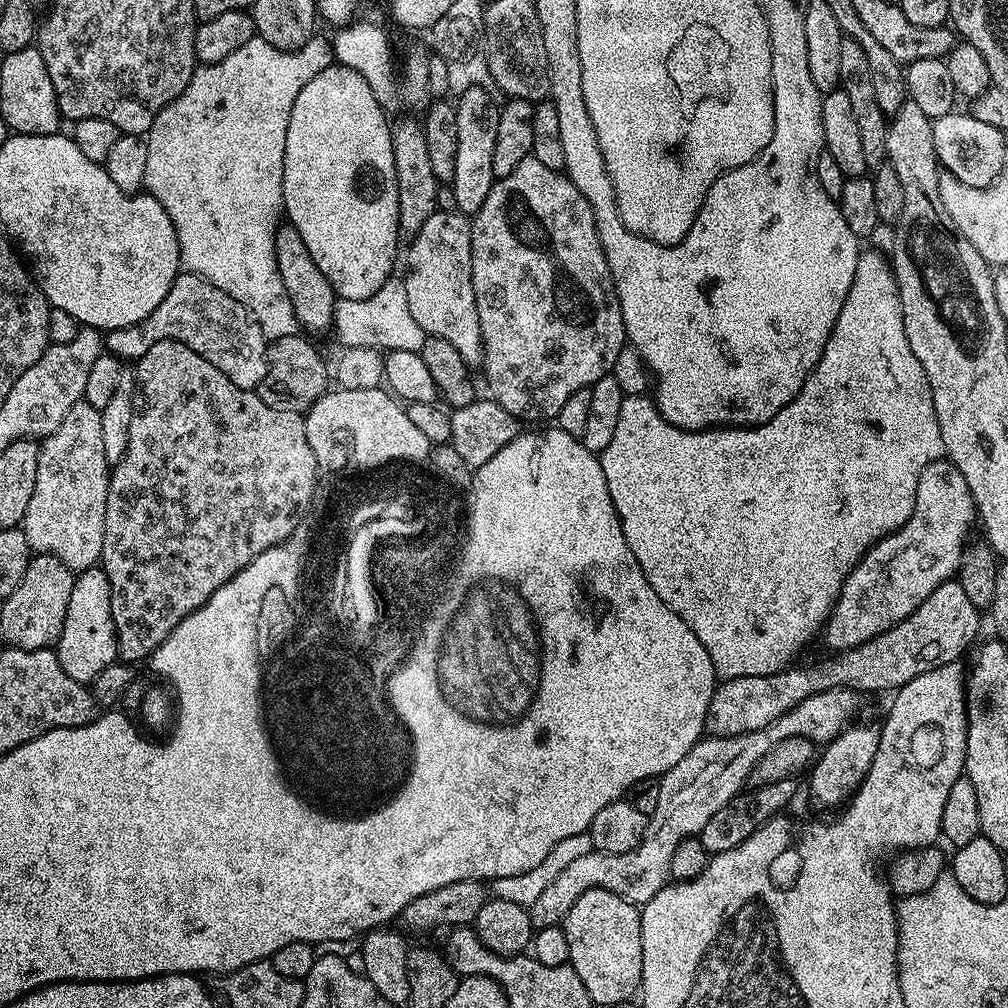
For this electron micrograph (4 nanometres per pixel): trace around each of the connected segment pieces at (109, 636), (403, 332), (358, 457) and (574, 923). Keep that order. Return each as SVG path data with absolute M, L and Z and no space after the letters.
M100 566L79 573L74 582L74 590L70 590L70 606L66 606L66 622L62 622L62 634L54 645L54 651L60 660L62 670L66 670L66 674L70 674L70 678L74 678L80 684L87 685L101 674L102 670L117 663L116 627L110 606L111 597L110 582L106 578L103 567Z
M390 278L370 298L365 300L343 300L336 306L334 333L341 340L344 348L378 348L385 353L394 350L410 350L419 352L425 342L424 331L418 322L414 322L414 314L410 314L410 301L406 299L406 286L403 279Z
M383 387L329 390L322 399L308 407L303 418L306 442L310 442L310 450L314 450L316 466L333 464L336 468L356 468L356 464L376 464L376 460L388 460L388 456L425 456L430 447L426 434L418 431L414 422L410 422L407 411Z
M591 888L564 916L562 927L566 934L566 946L570 946L568 963L576 969L578 978L586 986L593 1005L612 1004L615 1000L633 999L640 990L640 908L626 898L613 896L601 888Z

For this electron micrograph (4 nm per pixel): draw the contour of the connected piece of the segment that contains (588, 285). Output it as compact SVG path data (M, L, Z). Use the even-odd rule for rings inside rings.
M527 156L518 162L518 167L506 178L496 180L490 194L486 194L486 202L471 217L472 222L472 277L474 278L474 302L478 306L478 326L480 327L480 346L482 349L482 369L484 380L488 383L487 395L495 400L502 410L510 410L517 420L555 421L556 415L566 406L570 394L578 394L578 390L591 388L598 378L611 373L618 354L626 346L622 310L618 302L616 287L610 274L610 266L606 262L606 254L602 254L602 242L598 242L598 226L594 222L594 210L590 210L590 202L578 194L578 186L570 182L563 172L549 170L542 166L538 158Z

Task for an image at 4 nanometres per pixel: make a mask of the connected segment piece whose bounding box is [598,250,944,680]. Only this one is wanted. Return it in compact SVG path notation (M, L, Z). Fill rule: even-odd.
M864 250L860 253L858 266L854 270L854 282L850 286L850 294L846 294L846 302L842 302L842 310L834 322L832 333L827 337L828 341L822 350L822 358L818 358L818 362L812 367L812 373L805 378L803 386L800 387L800 393L782 410L778 410L778 414L774 414L774 418L770 418L764 424L755 426L717 426L715 428L701 428L698 432L691 432L685 428L668 424L666 418L662 418L662 414L656 409L655 399L649 398L647 395L625 396L622 402L622 410L618 413L618 427L614 429L614 435L610 437L610 446L606 446L606 450L598 453L602 474L606 474L606 486L610 490L610 503L616 511L618 527L620 527L624 535L624 543L630 546L630 554L633 560L638 562L640 574L646 578L646 582L652 587L654 594L658 594L658 598L662 598L662 602L666 602L666 606L670 606L670 610L674 610L674 614L678 614L678 618L682 618L682 622L686 622L686 626L690 626L690 630L694 630L698 642L702 642L702 646L706 646L706 654L710 654L710 662L714 662L714 670L717 677L724 680L732 680L736 676L747 676L749 674L782 672L795 661L792 659L795 658L796 651L803 644L810 643L812 635L815 632L817 635L824 625L828 623L828 616L832 613L836 599L840 596L844 580L848 577L848 571L883 536L888 536L891 532L897 532L908 521L914 510L914 498L916 497L918 478L922 474L922 470L926 470L926 466L930 462L934 462L944 456L942 430L938 426L938 418L934 414L934 398L930 394L930 382L926 382L926 370L922 370L922 362L918 362L918 358L914 358L914 350L910 350L910 342L906 342L906 330L902 322L902 306L900 305L896 278L892 275L892 265L879 251L869 251Z

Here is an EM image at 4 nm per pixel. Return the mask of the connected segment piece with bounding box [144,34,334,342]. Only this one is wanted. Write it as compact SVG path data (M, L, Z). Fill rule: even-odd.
M323 34L312 36L310 42L306 42L306 46L302 46L298 50L278 50L278 46L270 46L270 42L255 35L250 42L246 42L246 46L241 46L239 50L234 50L234 54L222 58L222 62L200 64L196 73L190 78L186 90L182 90L182 94L178 94L178 98L174 98L174 102L166 105L158 114L158 118L154 118L154 122L146 133L144 188L147 195L162 202L162 206L174 226L180 251L180 268L218 286L218 290L226 290L226 294L230 294L230 298L234 298L234 302L242 302L242 306L246 306L248 313L258 322L264 339L269 342L297 335L301 331L301 326L296 321L294 314L294 306L290 306L290 298L286 298L286 286L282 286L282 274L278 274L278 262L274 258L274 238L277 228L282 223L282 213L284 212L286 126L290 126L290 110L294 110L294 98L298 98L298 94L302 94L302 86L306 86L306 82L310 82L310 78L314 78L314 74L322 74L322 70L329 68L333 62L332 42L327 35L325 37Z

